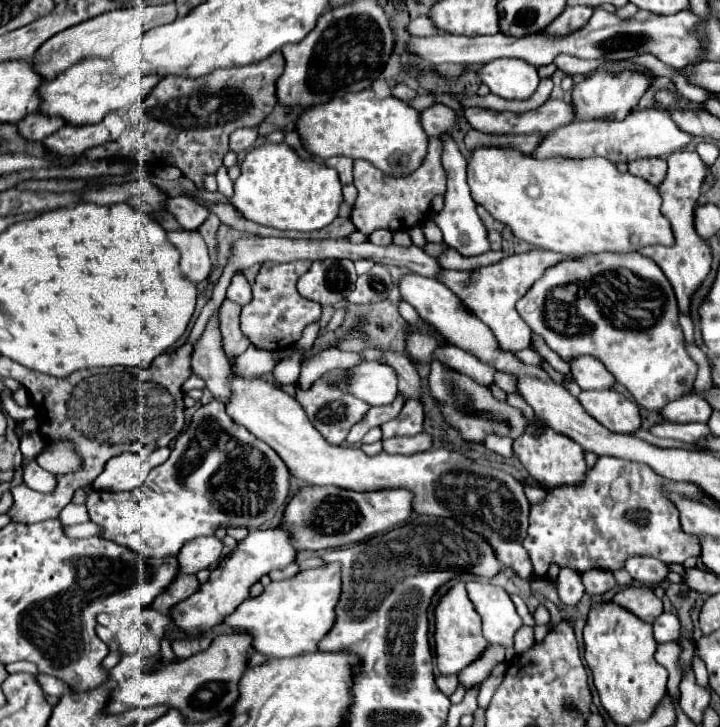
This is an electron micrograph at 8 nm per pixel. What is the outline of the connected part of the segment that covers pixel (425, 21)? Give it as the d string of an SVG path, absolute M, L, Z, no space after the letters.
M425 15L413 19L411 25L409 25L409 31L411 31L411 35L417 35L417 37L429 37L429 35L441 35L441 33L445 33L445 31L437 29L435 23L429 17L425 17Z

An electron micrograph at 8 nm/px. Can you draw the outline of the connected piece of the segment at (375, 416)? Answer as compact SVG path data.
M399 393L399 397L397 397L391 405L385 405L385 407L371 407L371 409L367 411L367 415L349 431L347 443L349 443L349 445L357 445L369 429L379 427L379 425L383 425L385 421L395 419L395 417L399 415L399 411L403 409L405 399L407 399L407 397L403 397L403 393Z

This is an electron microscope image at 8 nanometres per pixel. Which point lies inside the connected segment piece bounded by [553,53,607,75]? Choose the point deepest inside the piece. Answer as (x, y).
(568, 63)

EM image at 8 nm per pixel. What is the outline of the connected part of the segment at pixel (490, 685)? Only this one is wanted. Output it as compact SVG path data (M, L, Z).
M501 675L501 677L489 677L489 679L481 685L479 695L477 695L477 703L479 703L481 709L487 709L487 707L489 707L491 697L493 697L497 685L501 685L501 681L503 681L503 675Z

